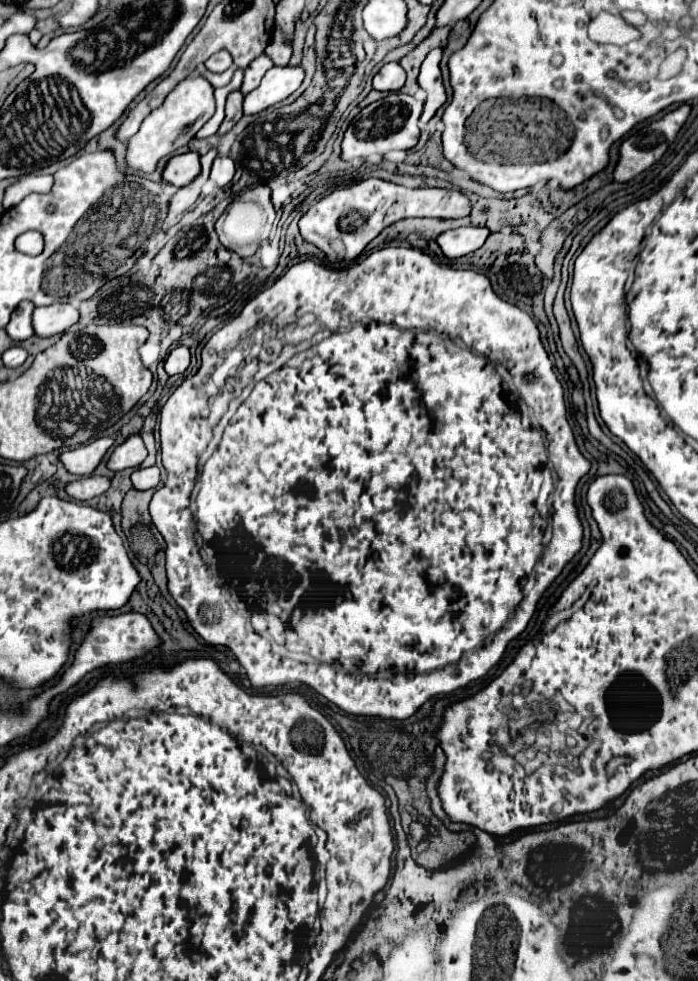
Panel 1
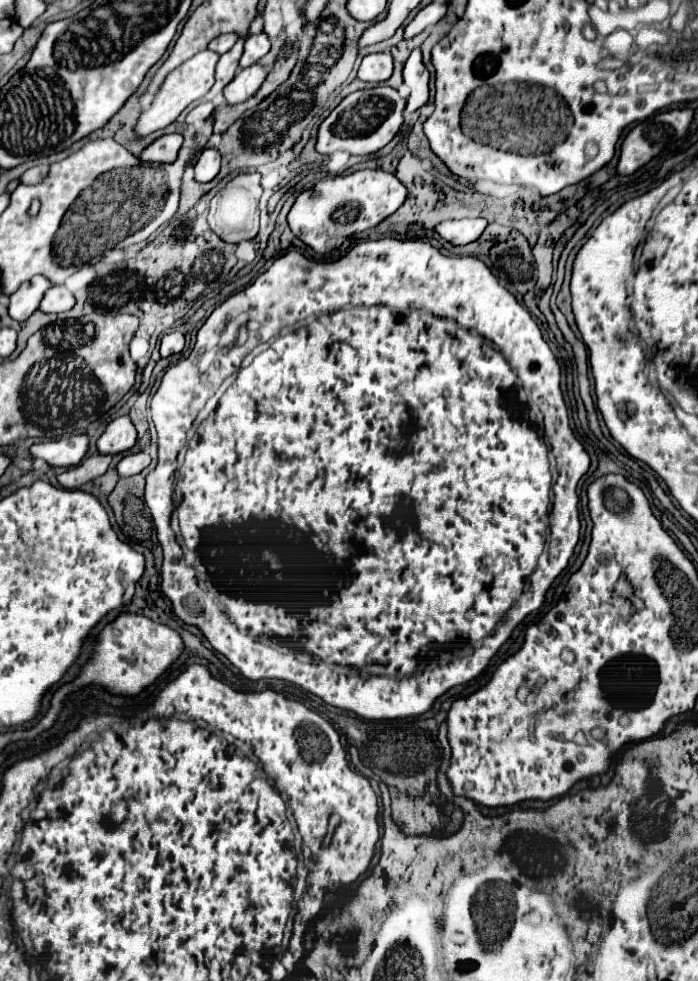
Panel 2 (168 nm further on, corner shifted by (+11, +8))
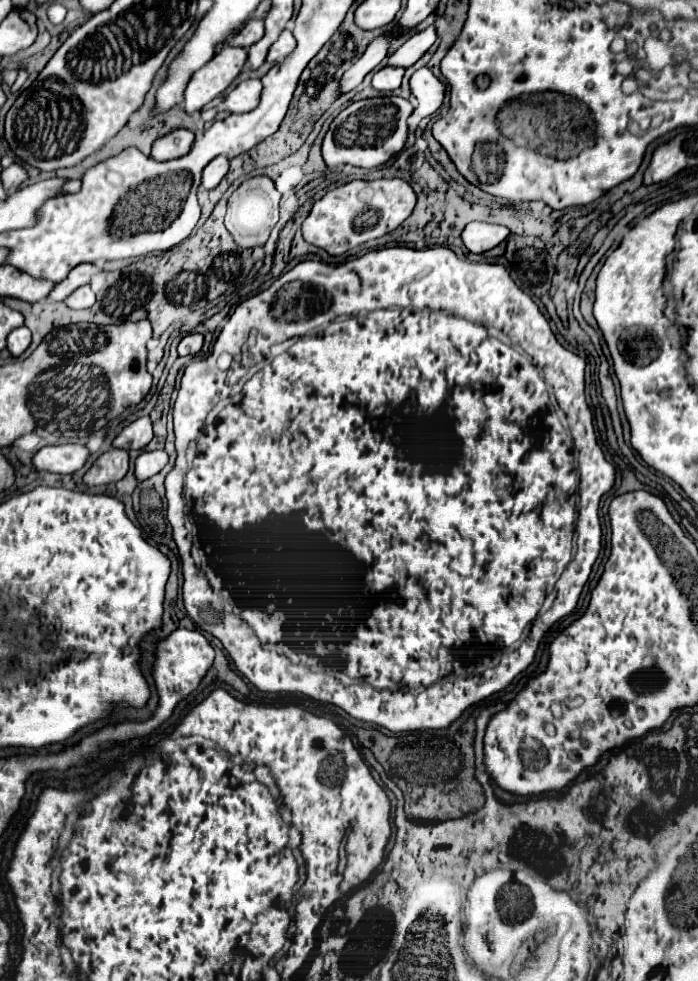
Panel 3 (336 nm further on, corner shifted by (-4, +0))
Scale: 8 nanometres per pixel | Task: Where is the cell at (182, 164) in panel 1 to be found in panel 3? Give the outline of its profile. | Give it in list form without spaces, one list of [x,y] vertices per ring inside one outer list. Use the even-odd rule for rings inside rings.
[[[174,130],[164,138],[158,138],[152,146],[152,158],[158,162],[168,162],[174,158],[182,158],[192,150],[194,134],[190,130]]]

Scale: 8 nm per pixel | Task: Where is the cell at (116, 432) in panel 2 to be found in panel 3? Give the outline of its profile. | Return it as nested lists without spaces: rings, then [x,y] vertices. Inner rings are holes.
[[[148,416],[138,418],[136,422],[128,424],[112,442],[114,448],[120,450],[144,450],[152,440],[152,424]]]

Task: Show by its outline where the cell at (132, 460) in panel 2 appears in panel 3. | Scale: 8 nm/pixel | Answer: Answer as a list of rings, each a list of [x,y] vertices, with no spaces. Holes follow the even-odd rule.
[[[156,450],[156,452],[142,452],[136,460],[136,478],[142,482],[142,480],[148,480],[152,478],[154,474],[158,474],[164,466],[168,464],[168,454],[164,450]]]

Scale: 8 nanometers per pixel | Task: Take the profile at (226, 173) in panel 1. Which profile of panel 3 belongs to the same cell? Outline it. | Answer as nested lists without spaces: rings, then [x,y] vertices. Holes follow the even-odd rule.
[[[216,156],[206,168],[204,168],[204,174],[202,174],[202,186],[206,190],[212,190],[216,188],[222,178],[228,174],[230,170],[230,160],[226,156]]]

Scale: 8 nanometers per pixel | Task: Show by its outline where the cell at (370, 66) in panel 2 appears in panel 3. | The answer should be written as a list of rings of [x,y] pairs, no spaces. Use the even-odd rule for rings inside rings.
[[[384,66],[382,70],[378,70],[372,78],[372,86],[376,90],[382,90],[382,92],[394,92],[400,88],[402,84],[402,78],[404,78],[404,68],[402,66]]]

